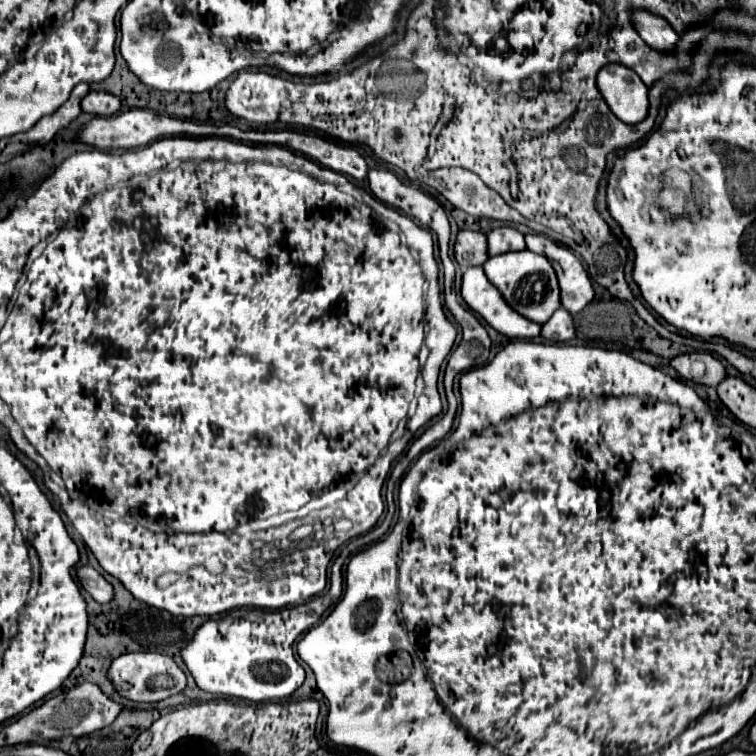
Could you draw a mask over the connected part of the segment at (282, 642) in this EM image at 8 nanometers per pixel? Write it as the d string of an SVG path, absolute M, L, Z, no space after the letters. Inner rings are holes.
M331 585L325 595L297 607L279 611L243 609L221 619L209 619L199 625L189 643L181 647L181 657L197 687L203 691L241 697L255 703L289 697L305 681L305 669L293 655L295 639L319 623L321 615L339 601L341 593L343 585Z

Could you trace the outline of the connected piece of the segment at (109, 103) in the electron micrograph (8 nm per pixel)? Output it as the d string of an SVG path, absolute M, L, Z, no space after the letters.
M89 91L81 101L83 111L91 115L101 115L101 117L109 117L117 113L119 107L121 107L121 99L103 91Z

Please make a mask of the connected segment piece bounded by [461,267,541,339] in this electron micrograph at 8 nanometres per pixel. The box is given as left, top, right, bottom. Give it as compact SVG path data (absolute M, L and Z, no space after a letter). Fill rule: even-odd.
M469 267L465 273L463 273L463 281L461 281L461 297L463 301L469 305L471 311L479 313L495 331L499 331L501 335L507 335L511 339L537 339L539 337L539 331L541 331L541 325L539 323L533 323L533 321L527 321L525 317L521 317L519 313L515 313L505 301L503 297L499 297L499 291L487 281L485 273L483 273L483 267Z

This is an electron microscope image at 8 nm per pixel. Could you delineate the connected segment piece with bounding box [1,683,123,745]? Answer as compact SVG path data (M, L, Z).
M83 683L69 693L63 693L63 695L43 701L43 705L31 709L21 719L5 725L1 731L1 737L5 737L5 745L49 741L49 739L59 739L59 737L67 737L67 735L83 737L83 735L89 735L103 727L109 727L117 719L121 709L123 707L119 703L111 701L107 695L103 695L103 691L97 685Z

